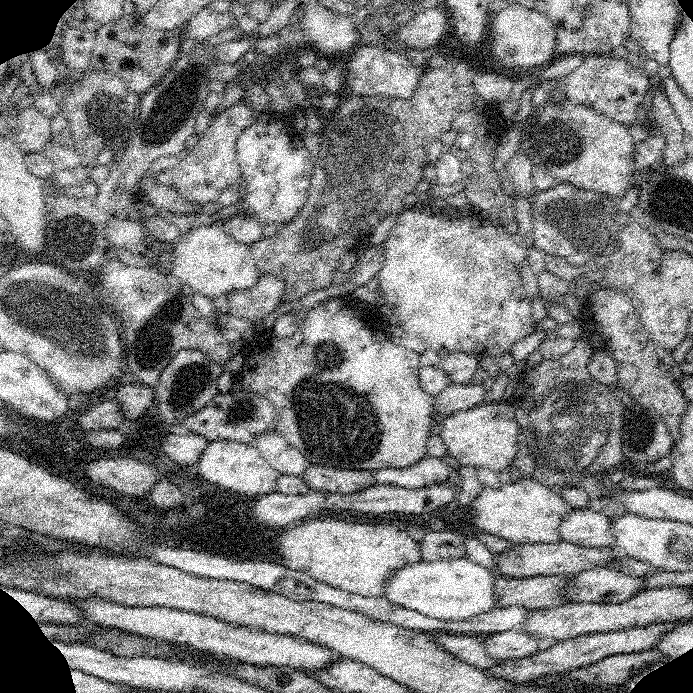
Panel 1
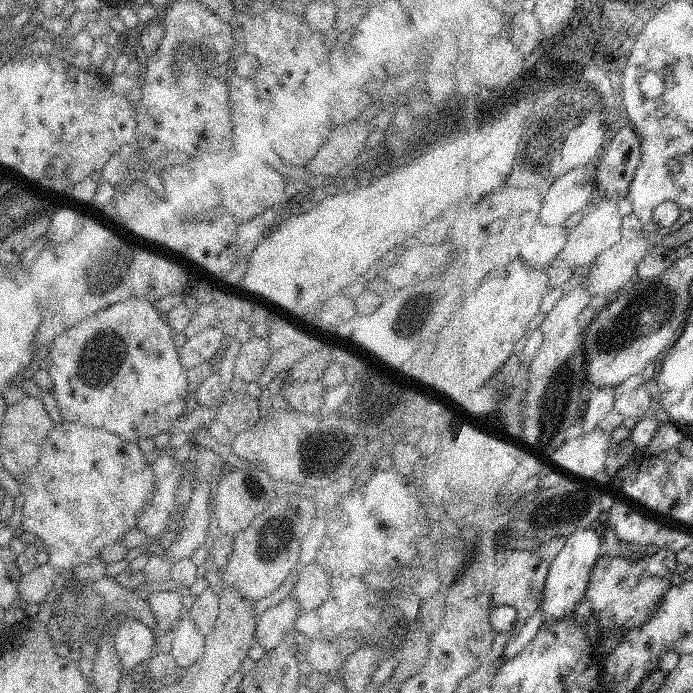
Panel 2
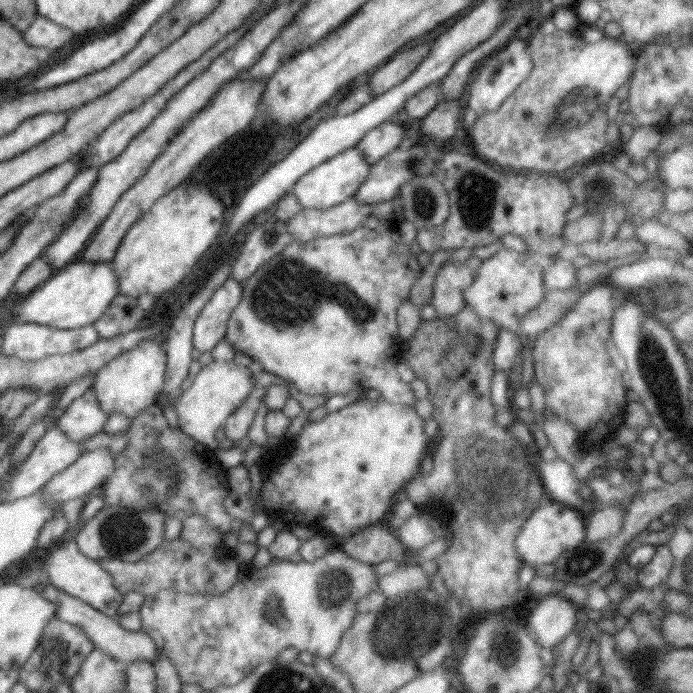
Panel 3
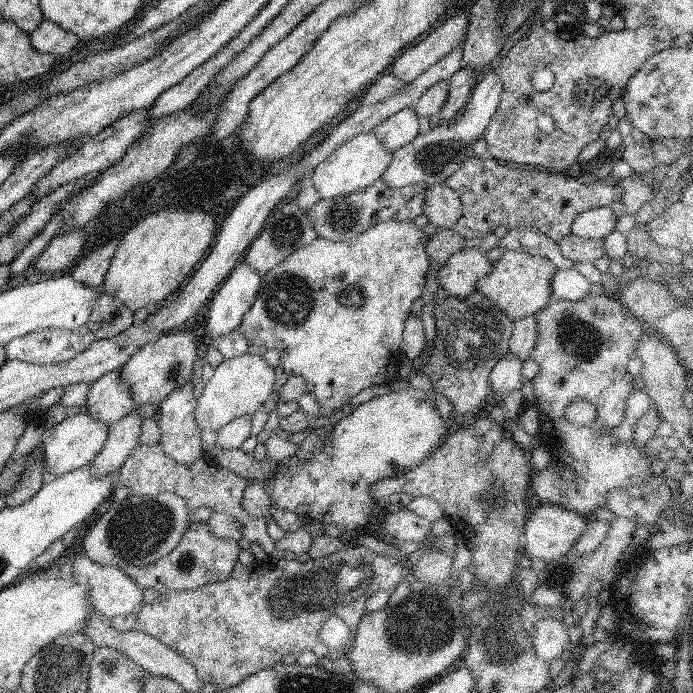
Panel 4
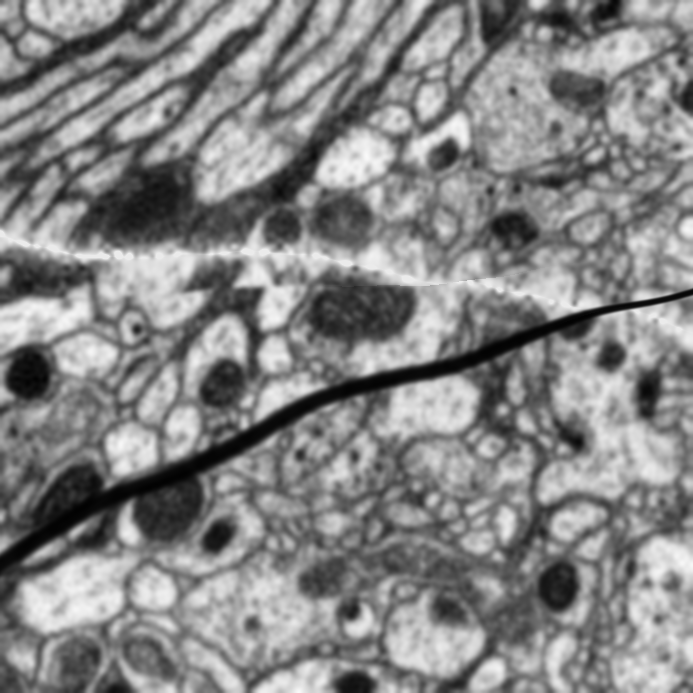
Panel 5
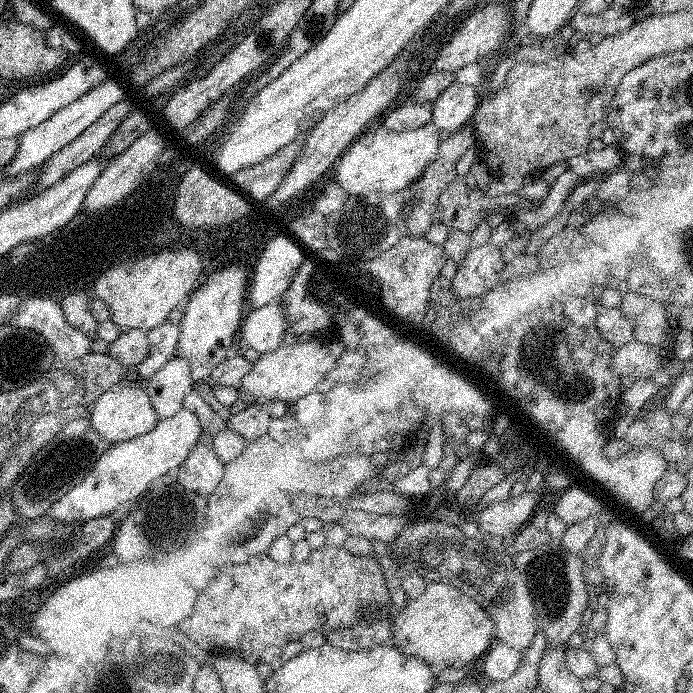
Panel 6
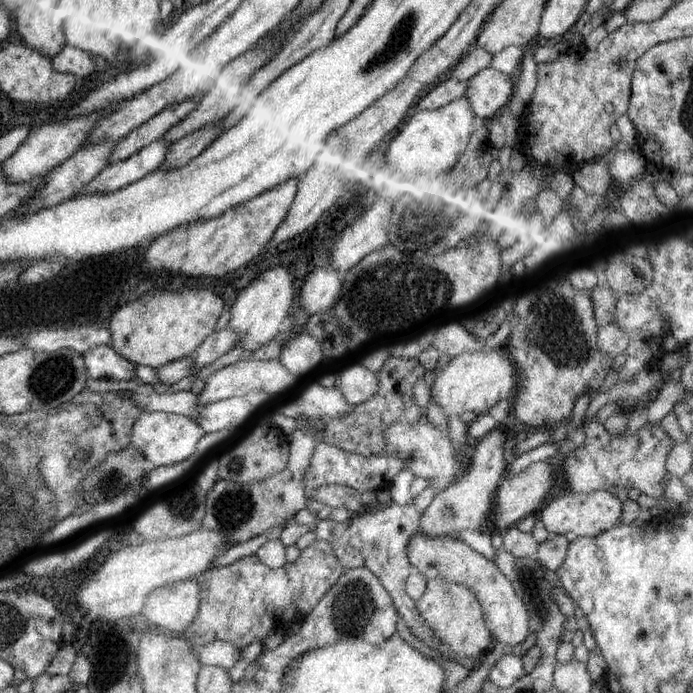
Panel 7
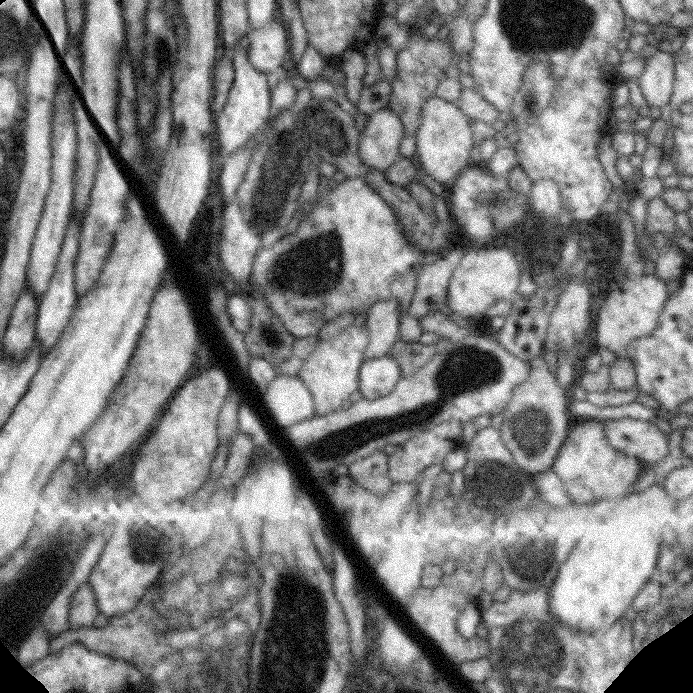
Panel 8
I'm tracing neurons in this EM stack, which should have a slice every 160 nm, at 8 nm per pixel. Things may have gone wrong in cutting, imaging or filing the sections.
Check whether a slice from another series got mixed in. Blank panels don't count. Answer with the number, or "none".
2

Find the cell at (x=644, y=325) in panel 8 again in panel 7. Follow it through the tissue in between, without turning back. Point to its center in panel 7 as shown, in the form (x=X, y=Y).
(x=583, y=515)

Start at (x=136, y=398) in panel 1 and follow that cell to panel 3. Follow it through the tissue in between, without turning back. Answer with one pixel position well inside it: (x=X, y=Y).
(x=441, y=126)

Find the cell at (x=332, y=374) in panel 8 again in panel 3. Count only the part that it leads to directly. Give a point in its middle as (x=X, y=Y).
(x=218, y=389)

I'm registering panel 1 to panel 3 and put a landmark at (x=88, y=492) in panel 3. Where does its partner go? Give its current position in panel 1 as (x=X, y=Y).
(x=617, y=468)

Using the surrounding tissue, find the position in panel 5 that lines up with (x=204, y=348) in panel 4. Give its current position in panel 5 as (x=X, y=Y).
(x=233, y=363)

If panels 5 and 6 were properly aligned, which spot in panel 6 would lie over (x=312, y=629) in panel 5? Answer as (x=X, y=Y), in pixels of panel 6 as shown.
(x=307, y=625)

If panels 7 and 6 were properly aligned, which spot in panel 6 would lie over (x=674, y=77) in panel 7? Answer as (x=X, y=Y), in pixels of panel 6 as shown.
(x=664, y=84)

